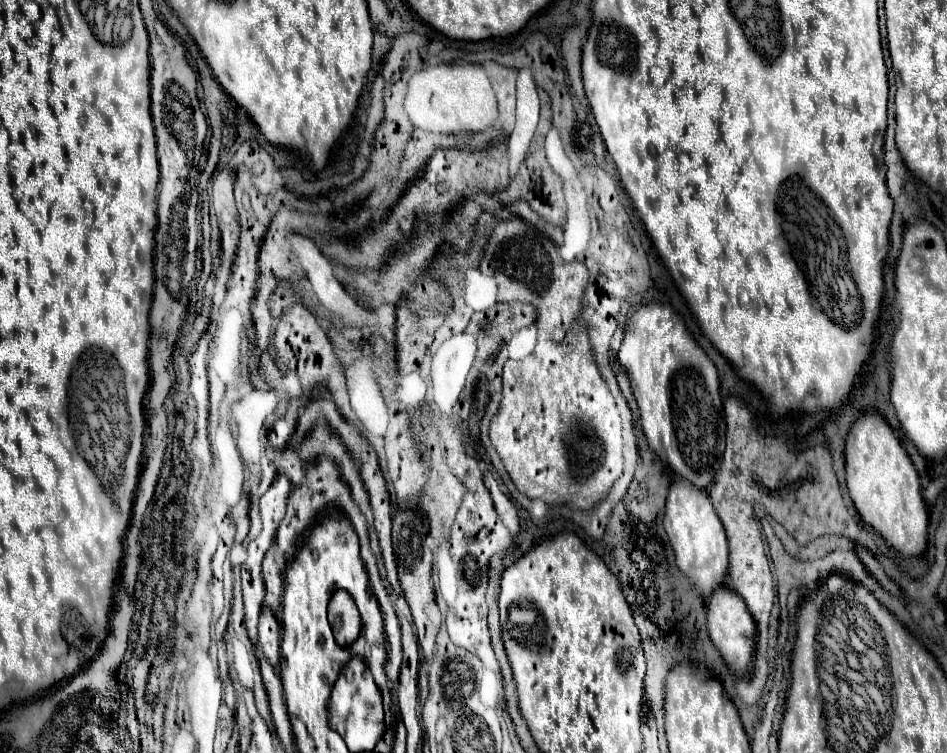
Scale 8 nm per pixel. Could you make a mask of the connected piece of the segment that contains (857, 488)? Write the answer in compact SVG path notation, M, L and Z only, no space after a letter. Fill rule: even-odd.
M875 411L861 413L847 443L847 487L861 519L871 525L903 557L919 557L927 547L929 513L921 495L919 475L889 423Z

